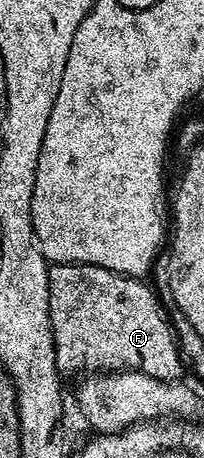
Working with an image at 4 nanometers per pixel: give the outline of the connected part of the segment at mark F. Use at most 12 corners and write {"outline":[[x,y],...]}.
{"outline":[[49,269],[60,373],[173,382],[179,343],[146,281]]}

